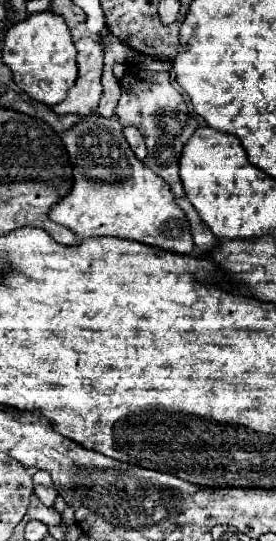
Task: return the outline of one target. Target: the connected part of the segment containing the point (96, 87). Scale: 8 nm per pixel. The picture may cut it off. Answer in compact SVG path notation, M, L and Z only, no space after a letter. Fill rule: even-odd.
M79 39L77 47L77 63L79 63L79 77L75 87L69 91L67 99L53 107L55 113L75 113L75 115L91 115L97 107L103 85L103 47L95 39Z

